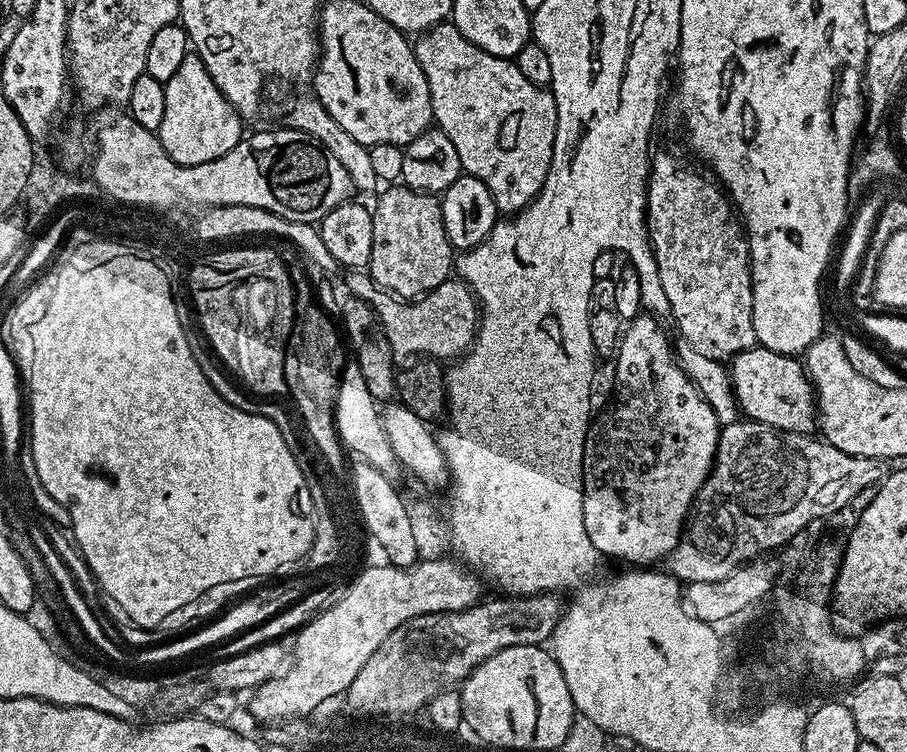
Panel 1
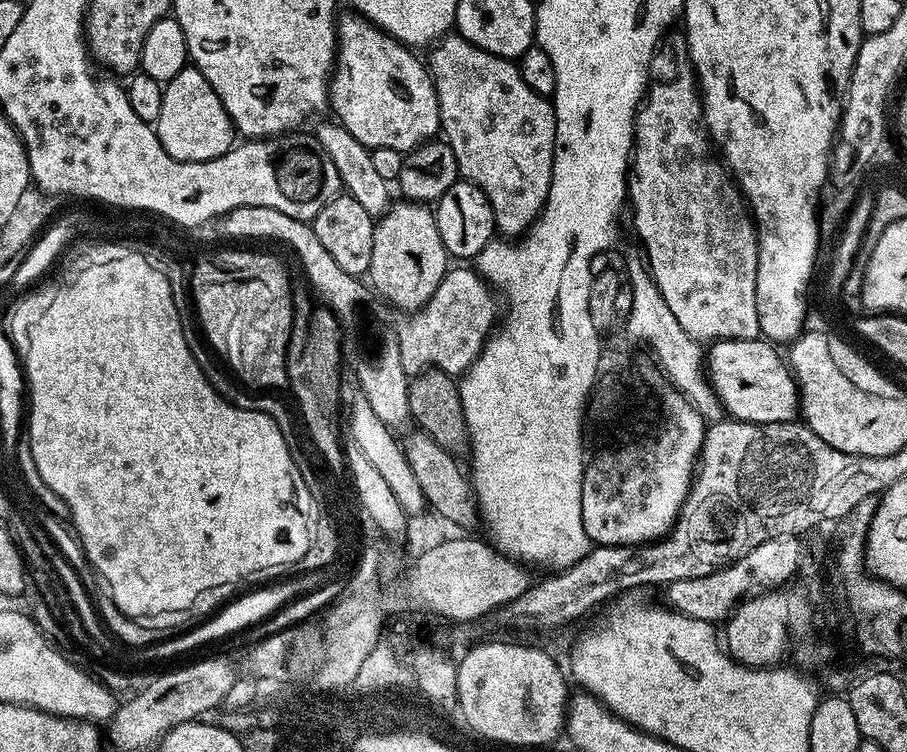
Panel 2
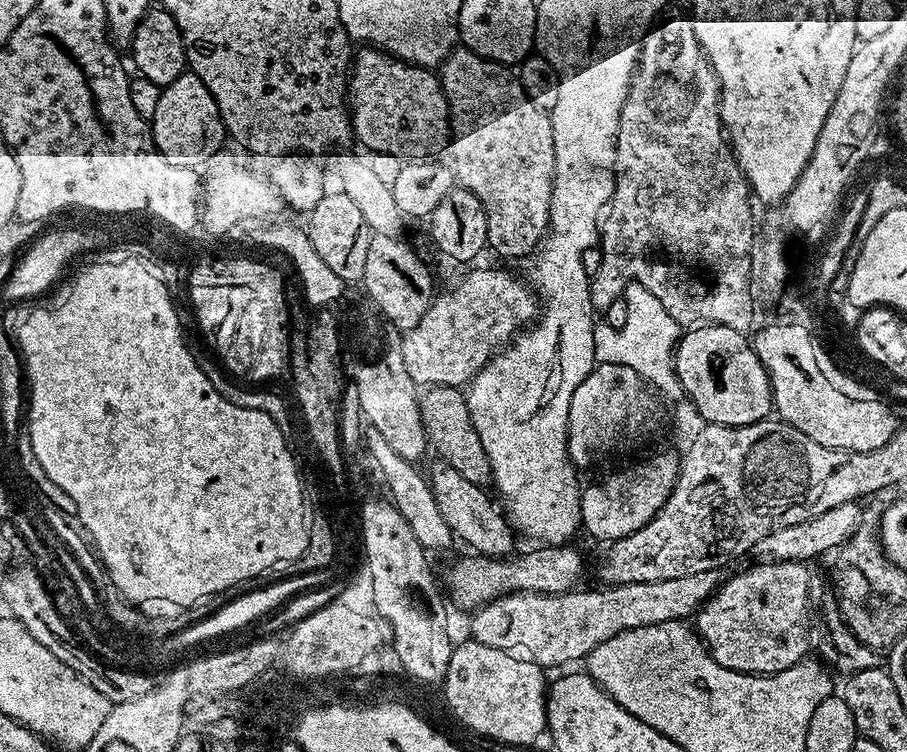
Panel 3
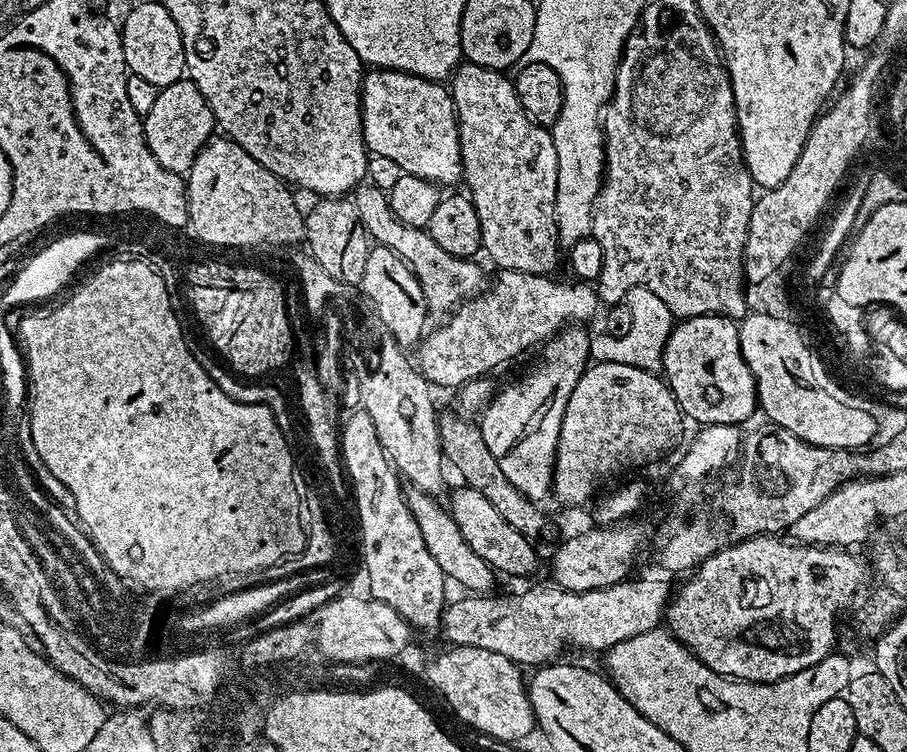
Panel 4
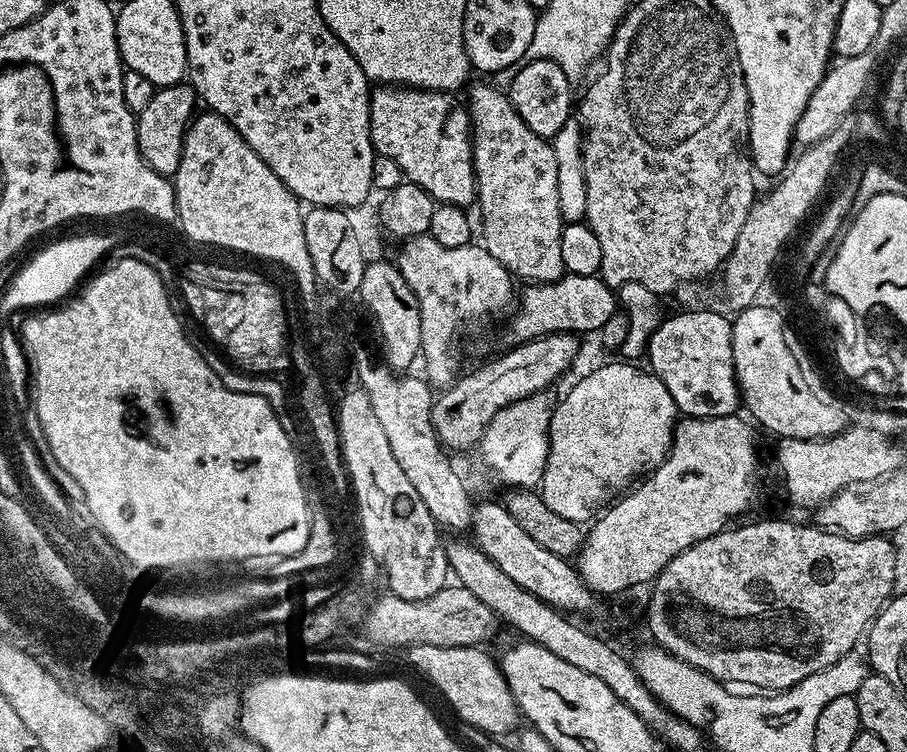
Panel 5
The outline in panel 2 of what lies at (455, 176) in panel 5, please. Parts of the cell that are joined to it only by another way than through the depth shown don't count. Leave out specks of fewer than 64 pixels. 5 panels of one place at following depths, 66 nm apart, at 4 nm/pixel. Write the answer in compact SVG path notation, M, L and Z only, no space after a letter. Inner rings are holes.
M344 15L338 20L336 67L328 85L335 119L370 150L385 148L407 154L428 143L440 132L440 111L427 67L413 49L400 44L363 16Z

